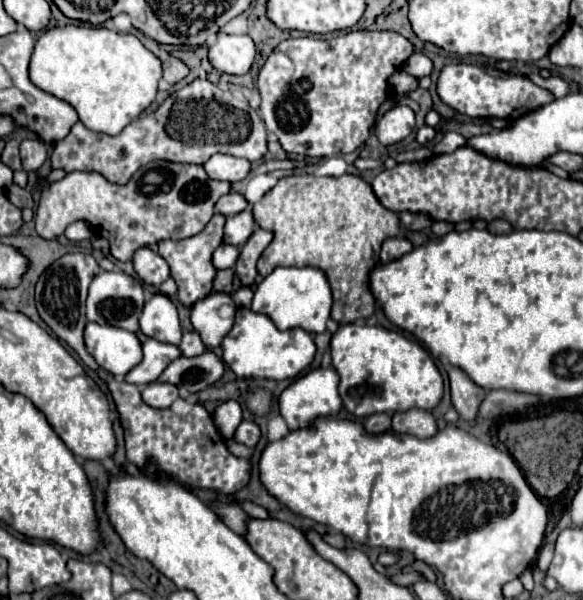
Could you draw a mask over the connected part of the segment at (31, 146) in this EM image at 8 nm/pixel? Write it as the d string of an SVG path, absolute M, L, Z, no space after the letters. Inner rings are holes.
M25 139L21 141L21 161L25 171L39 169L47 159L47 147L39 139Z

